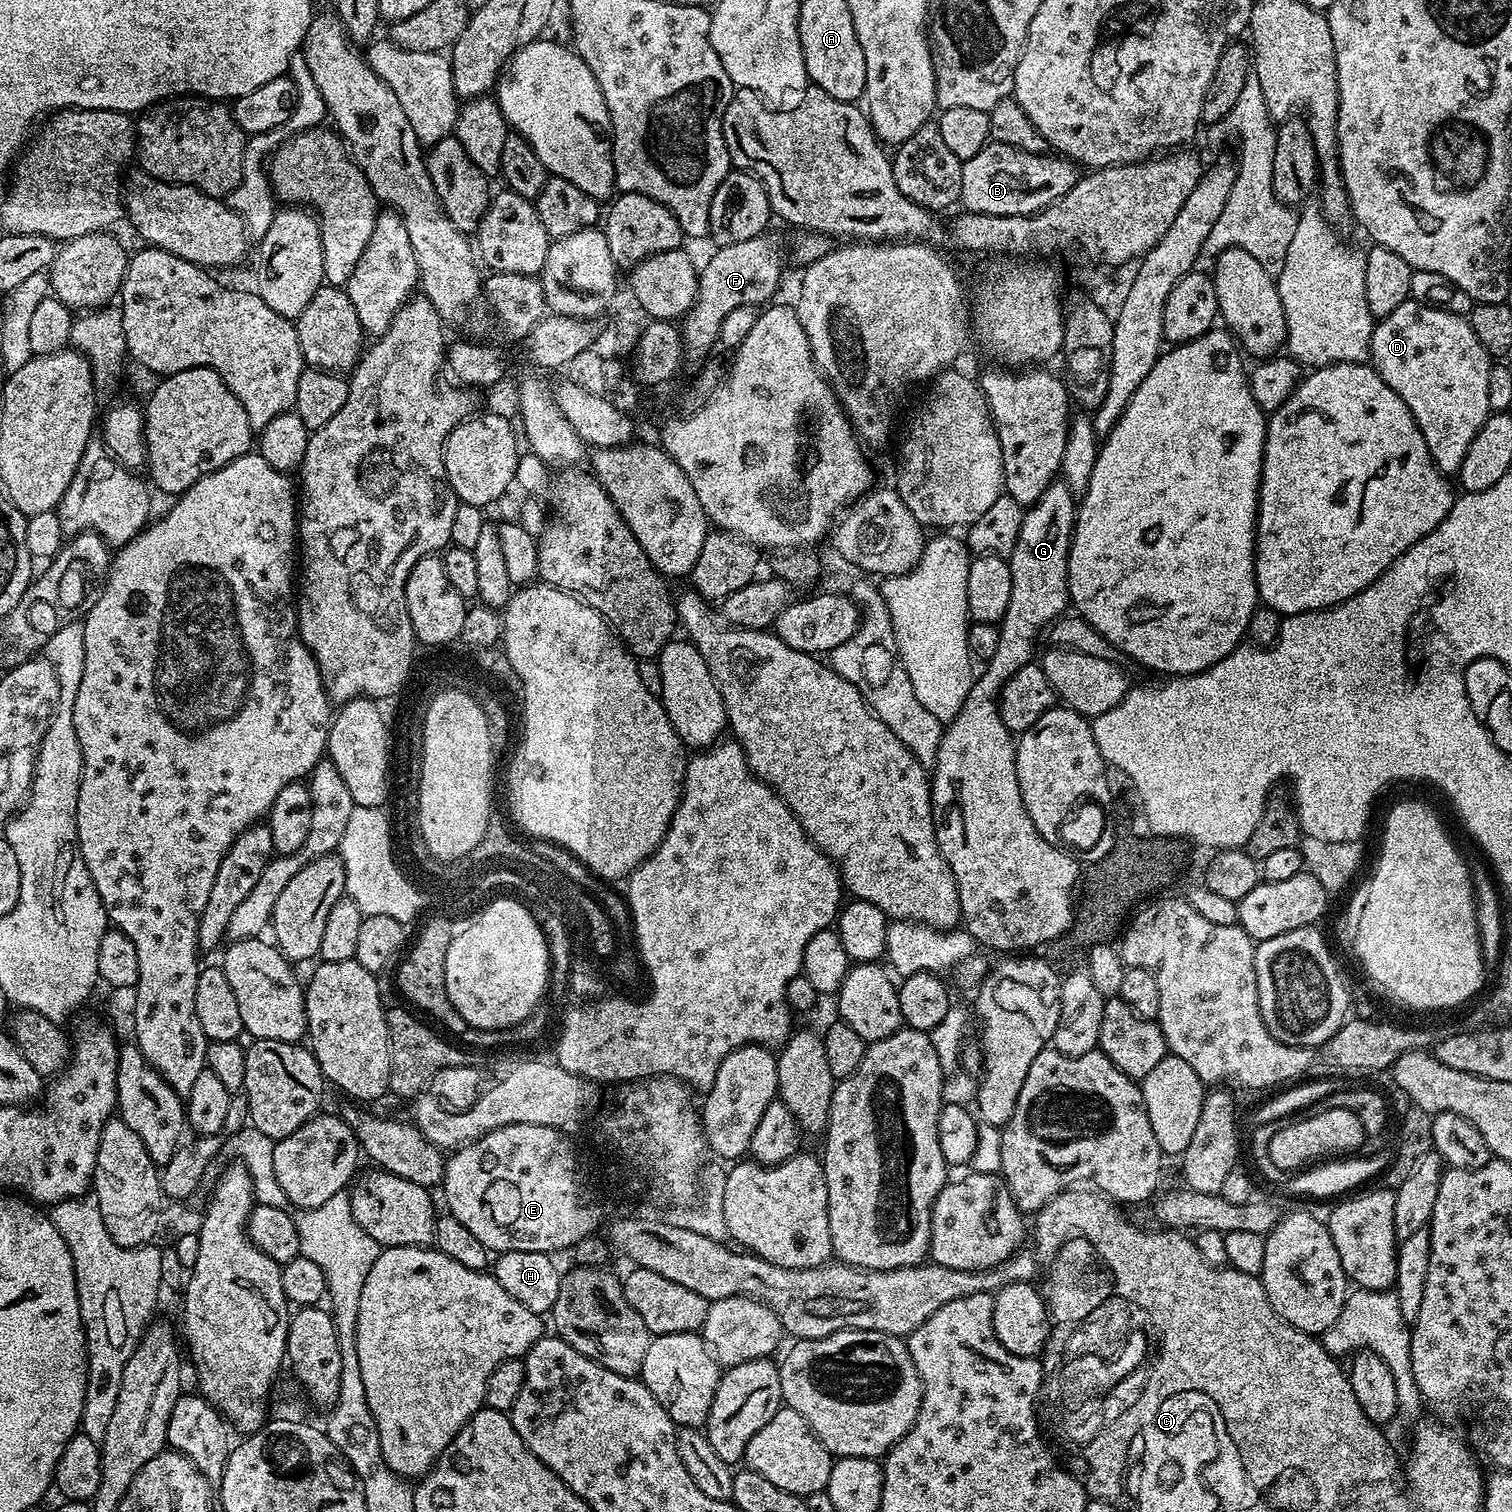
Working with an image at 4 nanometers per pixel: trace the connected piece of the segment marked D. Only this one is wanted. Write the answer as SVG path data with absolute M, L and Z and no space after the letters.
M1411 298L1402 302L1394 314L1379 317L1372 330L1371 367L1375 368L1382 382L1386 382L1386 386L1406 402L1410 414L1414 414L1418 430L1422 430L1422 438L1426 438L1430 458L1436 463L1437 470L1445 474L1459 473L1462 458L1466 458L1466 450L1470 442L1474 442L1474 434L1482 430L1490 414L1490 370L1493 363L1493 357L1488 355L1482 342L1478 342L1478 334L1474 334L1465 317L1422 306Z

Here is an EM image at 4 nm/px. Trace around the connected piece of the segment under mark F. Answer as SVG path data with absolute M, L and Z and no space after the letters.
M761 234L750 238L746 242L738 242L730 246L719 246L716 253L709 258L699 269L698 290L696 291L696 301L692 303L692 309L682 318L682 339L685 349L692 352L699 358L704 358L713 351L712 347L717 347L720 339L720 327L722 318L730 314L730 310L738 310L738 306L764 306L773 299L772 295L780 288L780 275L784 272L784 256L786 260L786 248L780 245L780 240L776 236Z

